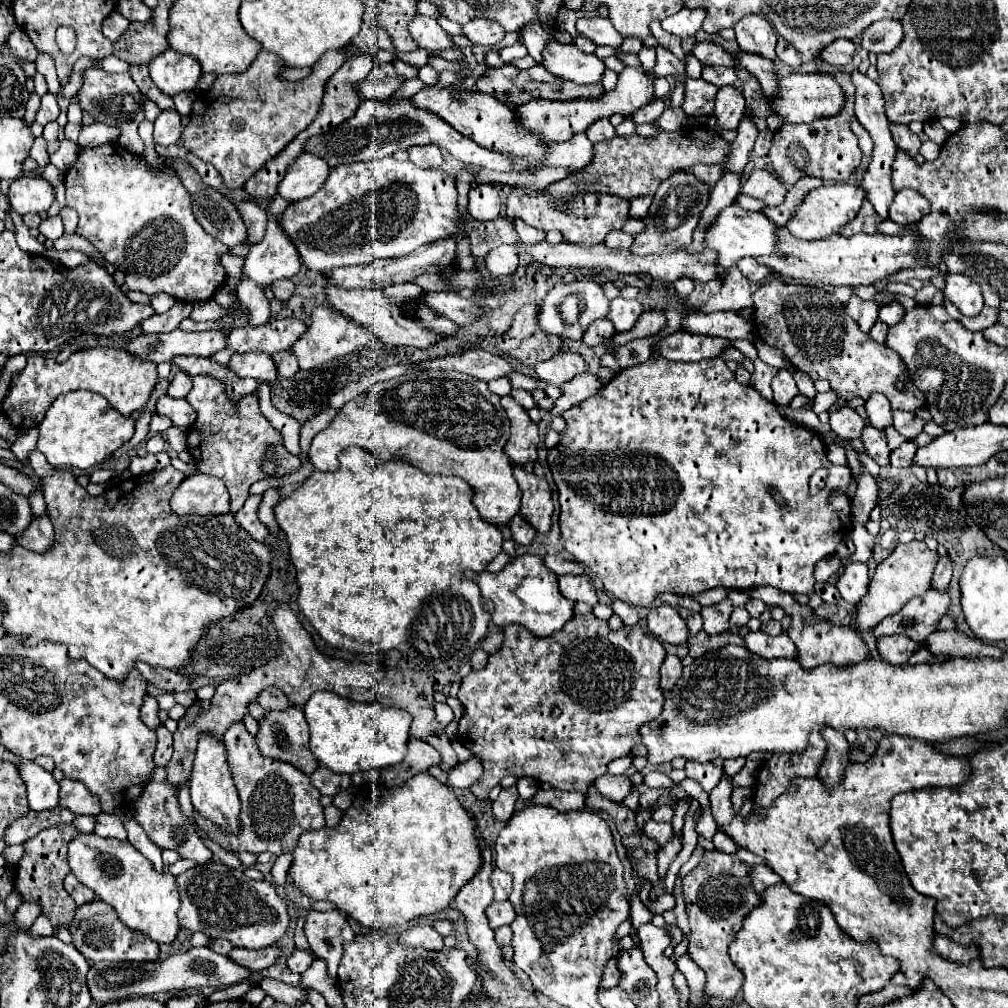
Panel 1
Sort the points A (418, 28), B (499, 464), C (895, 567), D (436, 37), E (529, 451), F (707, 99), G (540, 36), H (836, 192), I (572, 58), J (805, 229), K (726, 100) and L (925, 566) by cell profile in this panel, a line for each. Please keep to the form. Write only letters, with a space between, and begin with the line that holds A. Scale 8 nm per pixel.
A D
B
C L
E
F
G
H J
I
K

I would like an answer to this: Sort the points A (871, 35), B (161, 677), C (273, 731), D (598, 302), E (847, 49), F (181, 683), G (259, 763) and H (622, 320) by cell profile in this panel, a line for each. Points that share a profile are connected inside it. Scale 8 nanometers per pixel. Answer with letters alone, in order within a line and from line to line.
A
B F
C
D
E
G
H

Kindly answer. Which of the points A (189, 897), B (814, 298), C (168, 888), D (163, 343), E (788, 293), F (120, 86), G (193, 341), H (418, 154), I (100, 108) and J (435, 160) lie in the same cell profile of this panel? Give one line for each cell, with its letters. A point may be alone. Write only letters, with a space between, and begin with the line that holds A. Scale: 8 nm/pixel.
A
B E
C
D G
F I
H J

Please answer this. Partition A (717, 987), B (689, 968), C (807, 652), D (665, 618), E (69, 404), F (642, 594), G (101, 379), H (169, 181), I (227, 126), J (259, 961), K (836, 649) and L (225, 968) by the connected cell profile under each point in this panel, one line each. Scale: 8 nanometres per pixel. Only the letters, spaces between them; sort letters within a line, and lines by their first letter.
A
B
C K
D
E
F
G
H
I
J
L

